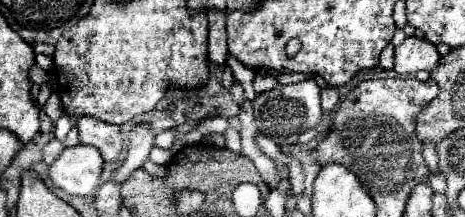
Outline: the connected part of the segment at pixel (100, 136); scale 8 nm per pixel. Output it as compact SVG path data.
M82 116L78 120L80 144L92 144L100 148L106 162L118 162L124 152L124 140L120 134L120 126L100 122L92 116Z

